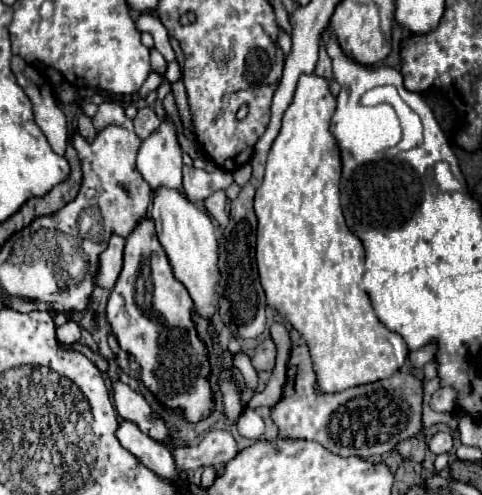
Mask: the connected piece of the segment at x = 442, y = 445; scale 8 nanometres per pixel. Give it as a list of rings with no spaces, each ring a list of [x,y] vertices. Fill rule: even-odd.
[[[439,432],[429,442],[429,450],[433,454],[443,454],[443,452],[449,452],[451,448],[453,448],[453,436],[449,432]]]

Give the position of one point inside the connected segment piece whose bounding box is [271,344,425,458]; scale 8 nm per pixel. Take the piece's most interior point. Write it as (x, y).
(366, 421)

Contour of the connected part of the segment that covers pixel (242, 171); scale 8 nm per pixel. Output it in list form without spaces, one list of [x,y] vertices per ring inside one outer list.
[[[249,162],[233,172],[234,182],[240,187],[243,187],[250,180],[251,176],[252,167]]]

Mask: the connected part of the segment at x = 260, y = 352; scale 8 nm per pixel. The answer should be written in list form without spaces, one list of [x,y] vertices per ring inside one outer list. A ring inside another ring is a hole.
[[[271,338],[263,340],[263,342],[257,346],[255,354],[251,356],[255,370],[257,370],[257,372],[263,372],[263,370],[265,370],[265,372],[271,372],[271,370],[275,368],[275,354],[277,354],[277,350],[275,350],[273,340],[271,340]]]

